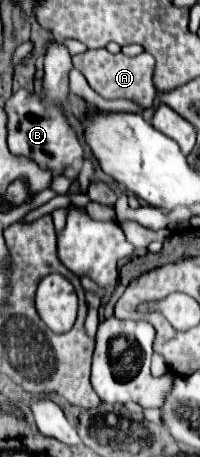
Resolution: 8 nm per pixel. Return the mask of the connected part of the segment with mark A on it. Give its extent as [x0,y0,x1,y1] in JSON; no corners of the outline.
[72,49,154,101]

